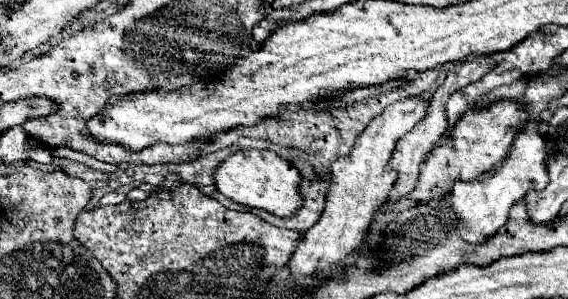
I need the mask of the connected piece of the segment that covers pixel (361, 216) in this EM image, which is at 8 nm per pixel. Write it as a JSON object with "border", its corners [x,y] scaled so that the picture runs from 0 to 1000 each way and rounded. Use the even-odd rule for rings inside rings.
{"border":[[[739,321],[715,328],[680,355],[680,368],[662,388],[627,462],[620,502],[585,542],[585,602],[574,642],[574,696],[563,736],[535,776],[532,809],[521,823],[511,863],[511,910],[518,930],[546,930],[560,896],[592,896],[623,836],[637,823],[637,796],[648,783],[651,736],[658,729],[665,689],[683,662],[687,629],[697,609],[697,569],[687,555],[687,528],[697,475],[732,421],[736,401],[750,388],[754,334]]]}

